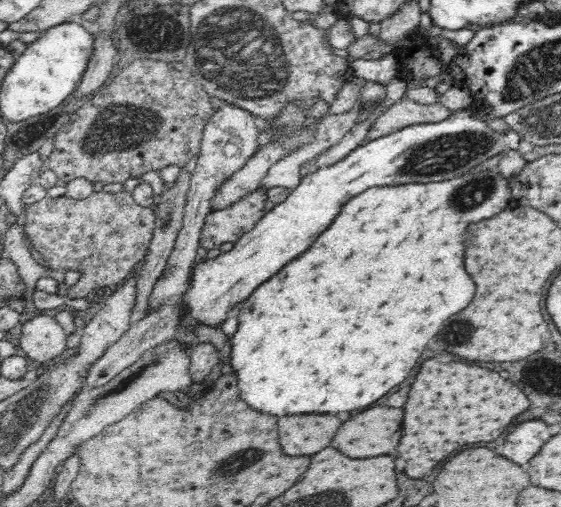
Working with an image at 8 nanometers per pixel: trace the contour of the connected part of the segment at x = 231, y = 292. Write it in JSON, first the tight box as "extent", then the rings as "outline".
{"extent":[176,108,522,350],"outline":[[[464,108],[438,123],[412,124],[387,136],[363,142],[355,150],[347,153],[343,160],[339,160],[331,166],[323,166],[313,174],[302,177],[300,183],[287,196],[286,200],[266,212],[249,232],[243,234],[236,243],[233,243],[230,251],[220,253],[213,259],[196,262],[190,274],[190,286],[178,299],[183,309],[176,341],[189,350],[199,343],[195,337],[195,326],[206,324],[207,326],[215,326],[215,328],[220,327],[231,313],[234,314],[233,308],[249,298],[255,288],[275,276],[291,260],[301,256],[319,238],[319,235],[327,230],[327,227],[339,214],[341,207],[360,192],[371,187],[449,180],[449,178],[465,174],[467,170],[482,164],[496,154],[503,154],[507,149],[519,149],[521,141],[522,138],[514,130],[509,128],[505,133],[493,131],[485,120],[471,113],[468,108]]]}

